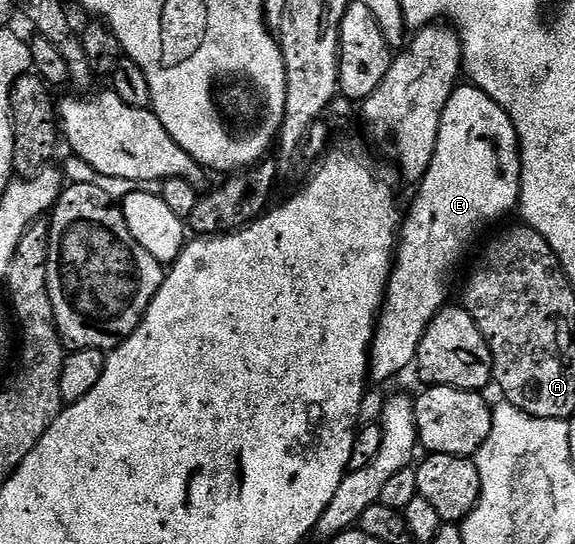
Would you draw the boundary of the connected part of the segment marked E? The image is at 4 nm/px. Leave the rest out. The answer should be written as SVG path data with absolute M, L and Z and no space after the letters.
M474 86L463 87L456 87L445 106L437 146L433 150L433 162L423 179L418 181L419 193L401 220L391 276L387 279L387 291L383 293L379 319L375 322L375 336L371 339L369 376L374 383L376 380L383 384L414 365L419 343L429 322L448 303L447 276L454 274L459 259L478 238L479 231L486 224L501 219L506 212L514 213L519 202L523 162L517 130L509 114L505 114L505 110L496 106L482 90Z

